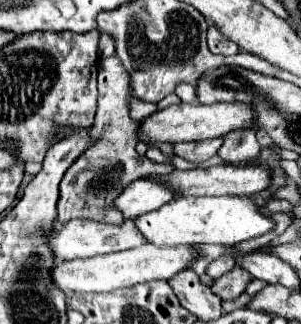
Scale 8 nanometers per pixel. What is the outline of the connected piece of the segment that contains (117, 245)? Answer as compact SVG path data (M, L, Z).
M75 219L63 225L61 229L55 229L49 237L51 249L57 259L89 259L95 255L125 251L131 247L139 247L147 243L147 239L141 235L141 231L135 227L133 219L125 219L123 225L109 225L99 221L87 221L87 219Z

